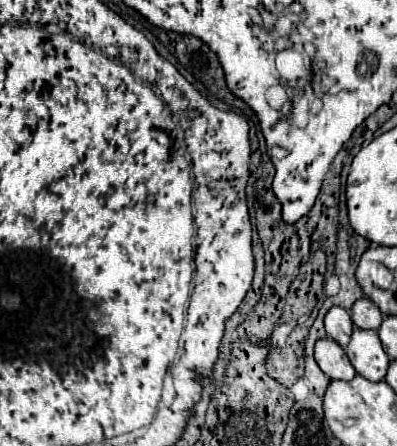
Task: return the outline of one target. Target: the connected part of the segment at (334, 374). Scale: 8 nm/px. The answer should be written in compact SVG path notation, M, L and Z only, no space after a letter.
M330 338L318 340L314 348L316 362L320 370L330 378L330 380L352 380L356 376L354 366L350 364L346 352Z

